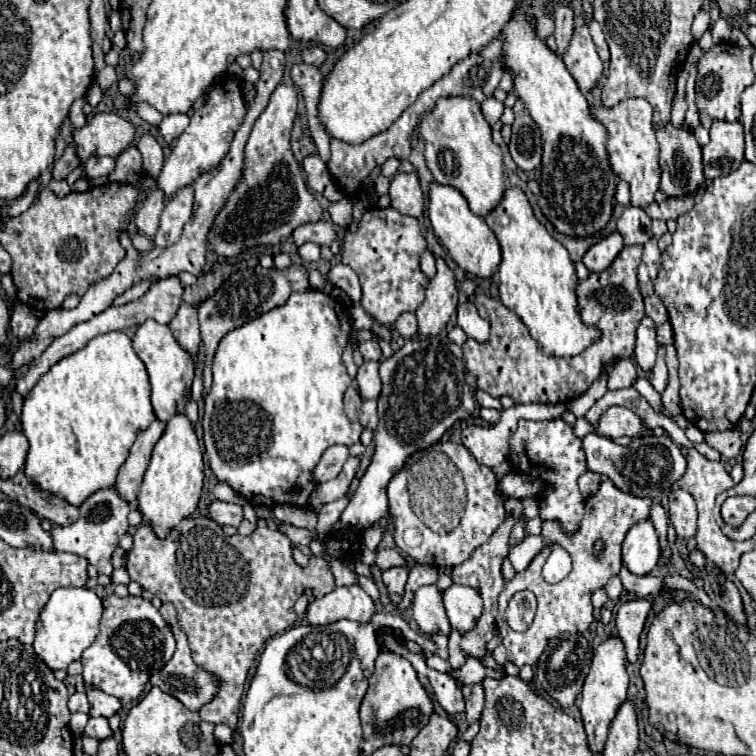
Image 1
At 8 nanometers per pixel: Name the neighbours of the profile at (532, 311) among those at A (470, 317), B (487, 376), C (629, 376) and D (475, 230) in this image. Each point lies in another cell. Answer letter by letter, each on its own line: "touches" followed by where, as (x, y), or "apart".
A: apart
B: touches (529, 331)
C: apart
D: touches (498, 243)

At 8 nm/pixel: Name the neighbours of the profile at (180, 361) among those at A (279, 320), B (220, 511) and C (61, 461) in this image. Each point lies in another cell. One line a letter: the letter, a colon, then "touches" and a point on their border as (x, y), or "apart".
A: apart
B: apart
C: touches (148, 377)

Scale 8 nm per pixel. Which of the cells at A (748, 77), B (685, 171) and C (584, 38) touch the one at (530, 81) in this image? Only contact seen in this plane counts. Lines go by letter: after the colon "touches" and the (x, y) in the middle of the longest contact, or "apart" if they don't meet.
A: apart
B: apart
C: touches (572, 76)

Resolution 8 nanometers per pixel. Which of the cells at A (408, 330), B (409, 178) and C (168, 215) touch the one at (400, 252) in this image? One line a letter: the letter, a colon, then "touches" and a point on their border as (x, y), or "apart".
A: touches (399, 315)
B: touches (404, 214)
C: apart

